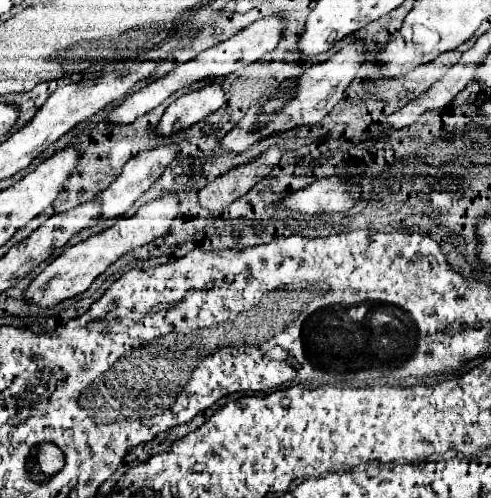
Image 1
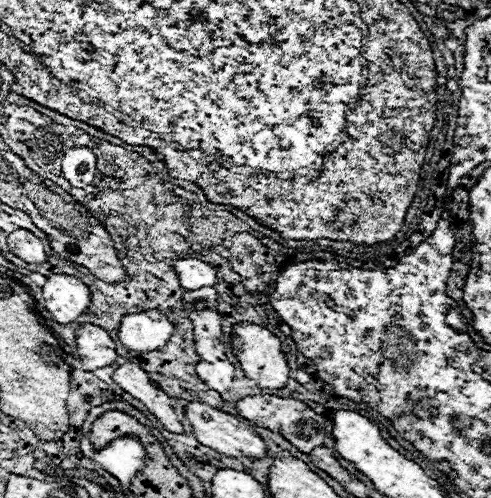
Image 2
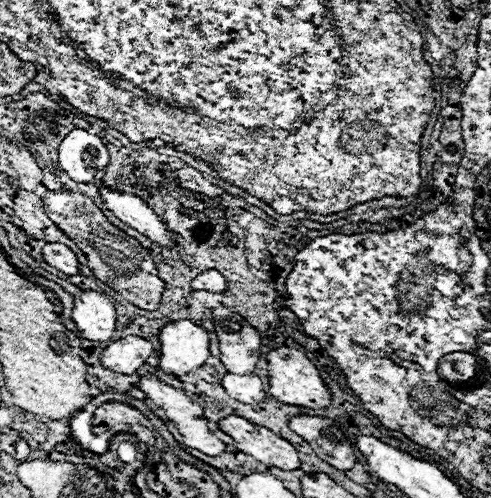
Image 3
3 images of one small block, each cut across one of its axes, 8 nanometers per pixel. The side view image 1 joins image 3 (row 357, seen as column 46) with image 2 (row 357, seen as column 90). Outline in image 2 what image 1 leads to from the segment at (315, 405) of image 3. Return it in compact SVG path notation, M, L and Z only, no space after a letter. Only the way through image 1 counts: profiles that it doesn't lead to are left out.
M238 322L232 326L230 332L230 346L240 362L240 368L248 378L256 382L258 388L284 388L288 382L288 364L284 354L280 352L280 340L266 328L248 324L248 322Z

